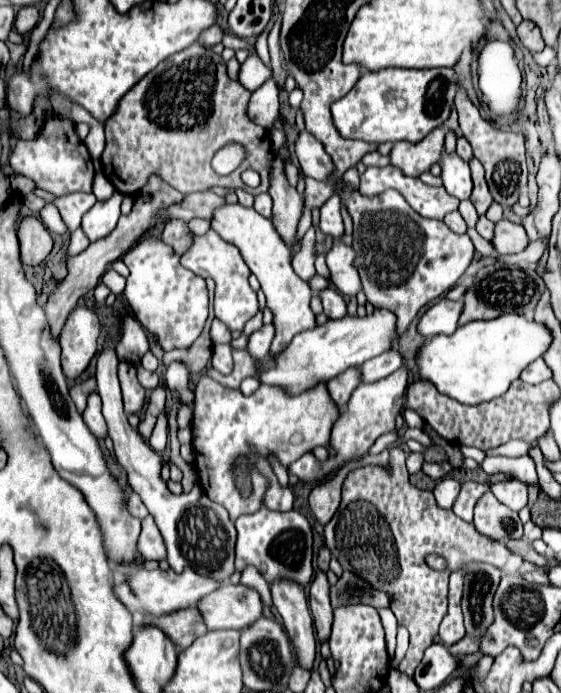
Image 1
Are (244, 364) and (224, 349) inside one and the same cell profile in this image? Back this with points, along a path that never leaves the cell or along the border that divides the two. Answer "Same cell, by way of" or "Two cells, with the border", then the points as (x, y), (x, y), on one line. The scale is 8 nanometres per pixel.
Two cells, with the border (215, 370), (218, 371), (218, 373), (224, 375), (229, 375), (233, 371), (234, 360), (232, 357), (232, 353), (234, 349)

